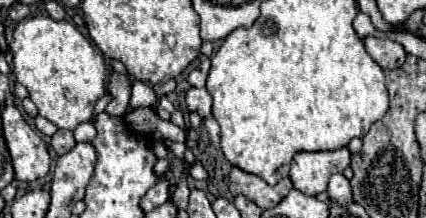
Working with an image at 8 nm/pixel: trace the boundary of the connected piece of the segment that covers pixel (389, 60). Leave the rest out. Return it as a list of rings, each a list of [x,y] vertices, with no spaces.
[[[364,38],[366,52],[382,66],[382,68],[400,68],[406,60],[404,46],[394,40],[382,40],[382,38]]]

